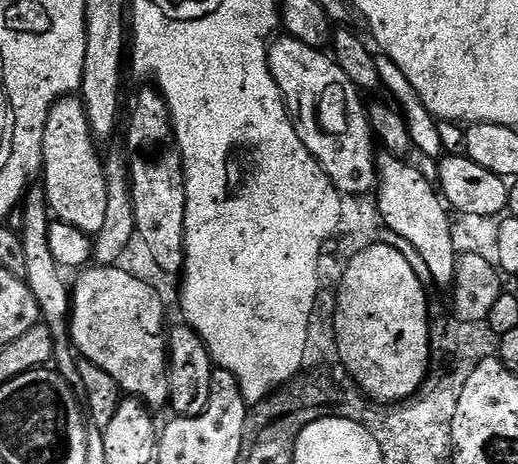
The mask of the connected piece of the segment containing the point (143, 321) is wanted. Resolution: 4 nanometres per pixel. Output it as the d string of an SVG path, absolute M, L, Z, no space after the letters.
M87 267L76 277L79 278L70 290L70 325L71 342L78 356L101 367L101 371L113 375L124 394L151 407L166 406L171 400L169 337L165 329L163 333L163 301L155 294L158 292L141 279L116 267Z

